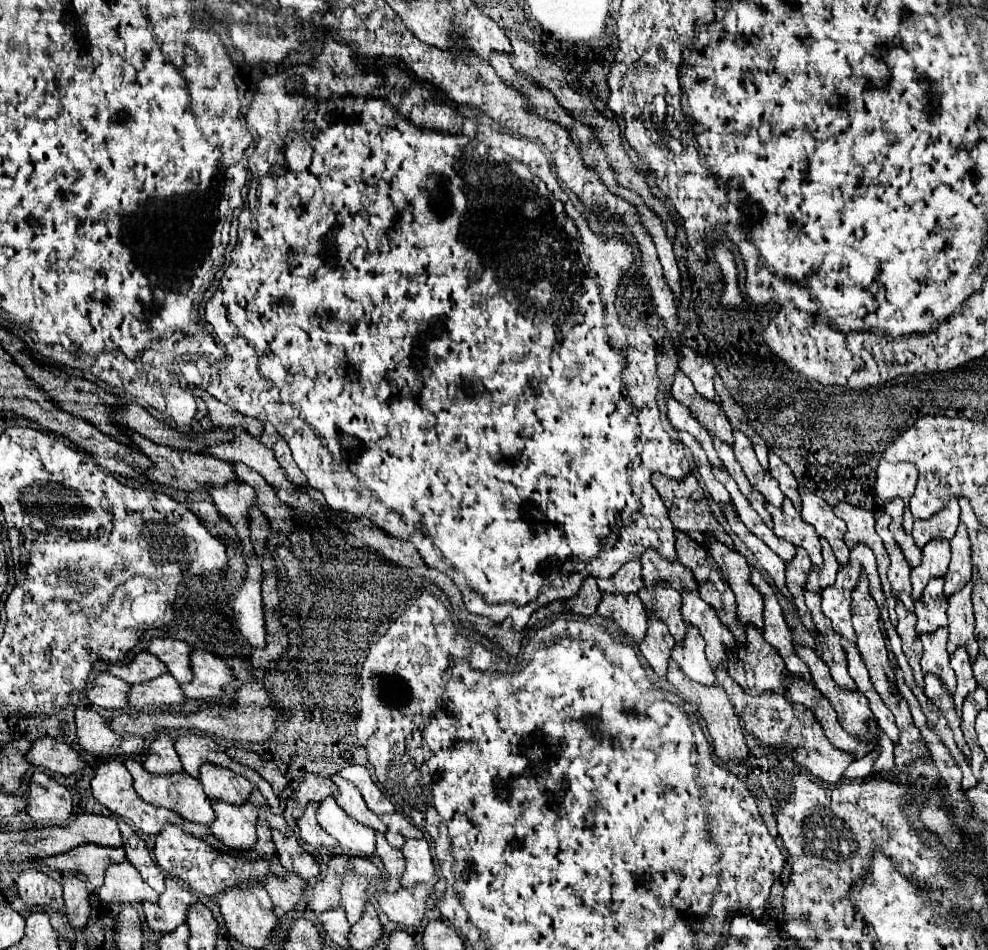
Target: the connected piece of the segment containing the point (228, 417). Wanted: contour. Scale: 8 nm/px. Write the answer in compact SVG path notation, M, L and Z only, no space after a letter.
M196 389L196 393L204 399L204 403L206 403L206 407L208 407L208 413L210 413L210 417L212 417L212 421L214 421L214 427L240 427L242 425L242 415L238 413L238 411L232 411L230 407L226 407L226 405L222 405L222 403L218 403L212 395L208 395L208 393L204 393L204 391L200 391L200 389Z

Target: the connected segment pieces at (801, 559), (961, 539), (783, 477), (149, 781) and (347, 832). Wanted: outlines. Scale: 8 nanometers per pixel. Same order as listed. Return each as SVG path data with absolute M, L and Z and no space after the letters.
M798 547L798 553L796 553L794 561L790 561L786 565L786 587L794 597L794 603L798 607L798 615L802 619L802 625L812 633L812 637L816 637L818 631L816 631L816 627L812 623L812 617L810 617L810 611L804 603L804 585L806 585L810 567L812 567L812 563L806 557L806 551L802 551L802 547Z
M960 525L954 539L950 541L952 549L952 561L948 567L948 573L944 575L944 595L950 597L956 591L960 591L972 577L972 565L970 565L970 539L966 533L966 527Z
M770 451L770 473L772 473L772 477L778 481L782 493L784 493L784 495L794 503L794 507L800 511L802 499L800 499L800 495L798 495L798 483L796 483L796 479L794 479L790 467L788 467L780 457L776 457L772 451Z
M126 759L124 761L126 769L130 771L132 779L134 779L134 789L136 793L140 795L142 801L146 803L152 803L156 807L166 807L174 813L178 813L180 817L188 819L188 821L194 821L194 823L200 823L200 825L210 825L214 821L214 809L210 805L210 799L206 797L206 793L202 791L202 785L198 779L190 777L190 775L166 775L166 777L160 777L160 775L150 775L138 761L134 759Z
M326 797L318 807L320 827L332 835L340 847L348 849L356 857L372 857L374 853L374 829L360 825L356 819L346 815L332 797Z

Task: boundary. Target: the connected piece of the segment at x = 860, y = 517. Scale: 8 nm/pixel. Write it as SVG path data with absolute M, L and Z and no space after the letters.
M840 503L840 505L834 507L834 513L848 527L848 533L846 533L846 545L848 545L848 549L852 549L858 543L862 543L862 545L868 545L874 551L876 563L878 563L880 581L882 581L882 591L884 591L884 597L888 601L890 621L894 625L894 619L896 619L896 611L894 611L896 599L892 599L890 583L888 583L888 577L886 577L886 571L888 571L888 555L886 555L886 549L882 545L882 539L874 531L874 515L872 515L872 511L866 511L862 507L852 507L848 503Z

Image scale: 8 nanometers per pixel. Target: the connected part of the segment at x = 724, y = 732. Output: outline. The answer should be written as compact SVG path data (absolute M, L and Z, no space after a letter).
M670 661L668 665L668 683L672 683L678 693L696 703L698 707L698 713L704 717L706 721L706 727L708 727L708 733L712 737L712 743L714 743L714 755L722 761L722 763L730 763L730 761L736 761L736 763L742 763L746 765L748 763L748 747L746 747L746 739L744 739L744 731L740 727L740 719L736 717L734 713L734 707L730 703L730 699L726 697L726 691L722 691L722 687L706 687L706 685L700 685L700 683L694 683L690 679L686 679L686 675L682 675L682 671L678 671L678 665L674 661Z

